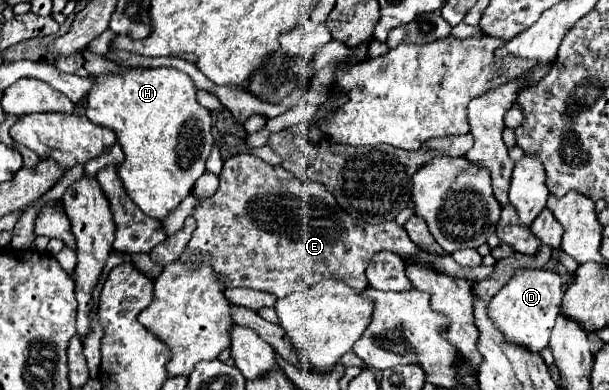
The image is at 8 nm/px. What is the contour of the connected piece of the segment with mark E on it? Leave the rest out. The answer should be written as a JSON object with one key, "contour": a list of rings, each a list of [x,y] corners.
{"contour":[[[236,154],[224,162],[216,194],[202,200],[194,210],[194,218],[198,228],[180,256],[180,262],[192,260],[200,266],[210,266],[224,288],[256,288],[276,298],[284,298],[326,278],[342,280],[362,292],[368,288],[364,274],[368,262],[382,250],[394,252],[404,260],[416,260],[426,268],[466,282],[482,282],[494,274],[490,266],[464,270],[456,266],[450,254],[436,258],[424,252],[396,222],[368,224],[368,230],[364,230],[340,210],[336,198],[332,198],[324,184],[300,182],[290,170],[270,166],[254,154]]]}

